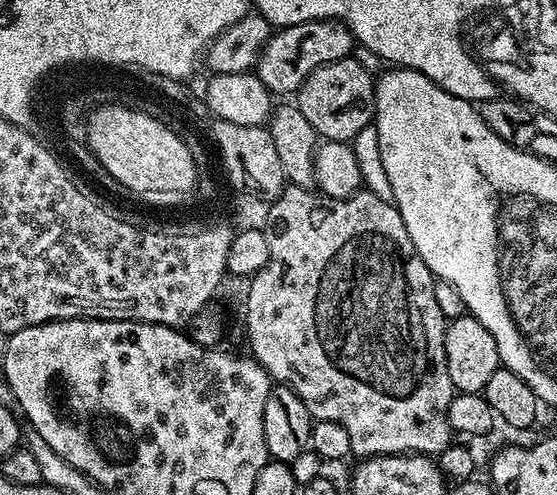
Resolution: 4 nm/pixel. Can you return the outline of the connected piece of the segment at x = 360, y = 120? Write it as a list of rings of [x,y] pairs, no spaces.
[[[352,57],[340,59],[339,61],[331,61],[331,65],[323,65],[319,69],[315,69],[315,73],[311,73],[306,77],[303,85],[295,92],[295,105],[303,113],[303,117],[307,117],[307,121],[311,121],[311,125],[322,140],[328,141],[334,139],[340,143],[349,143],[355,139],[356,135],[365,126],[374,122],[374,76],[369,69],[364,68],[363,65],[359,65],[358,61],[355,61]]]

